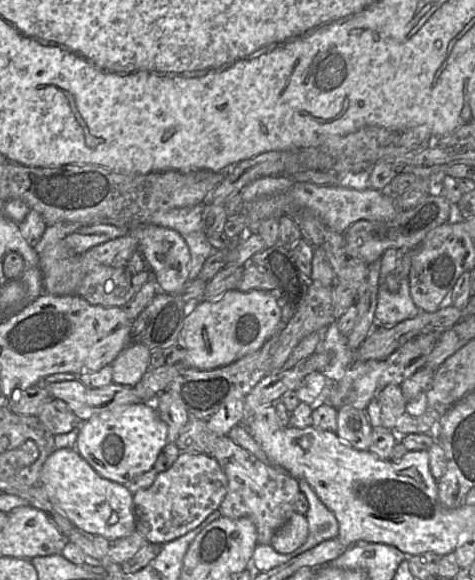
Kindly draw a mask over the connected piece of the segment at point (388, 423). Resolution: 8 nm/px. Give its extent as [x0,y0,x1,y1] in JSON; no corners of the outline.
[365,385,407,430]

